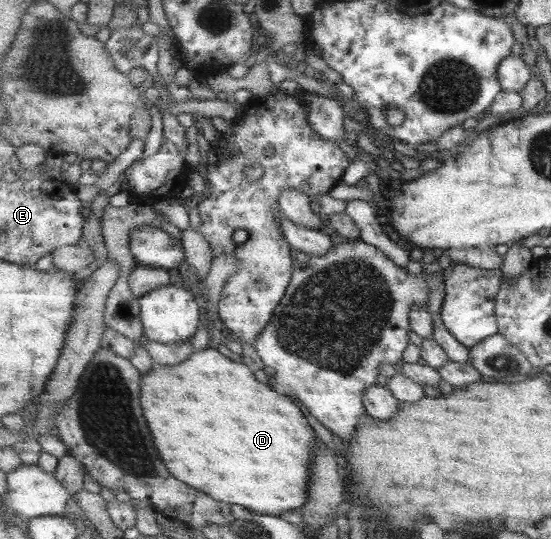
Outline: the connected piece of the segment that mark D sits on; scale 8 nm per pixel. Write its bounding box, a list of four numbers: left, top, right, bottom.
[141,347,318,518]

